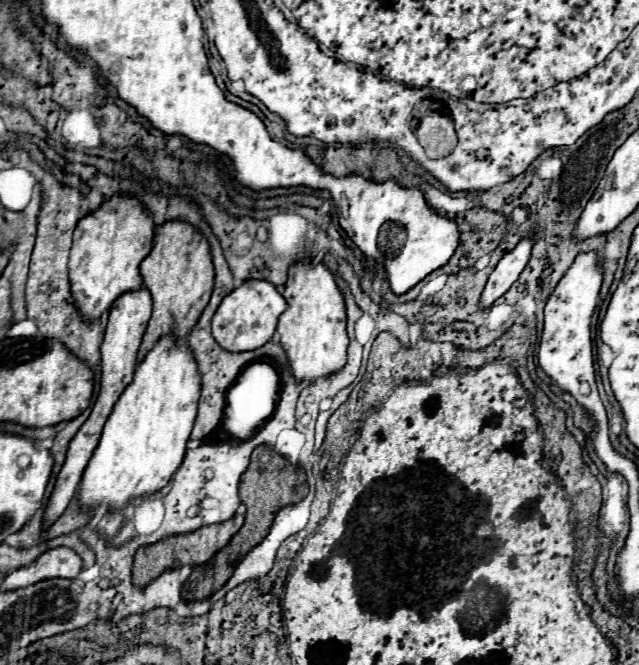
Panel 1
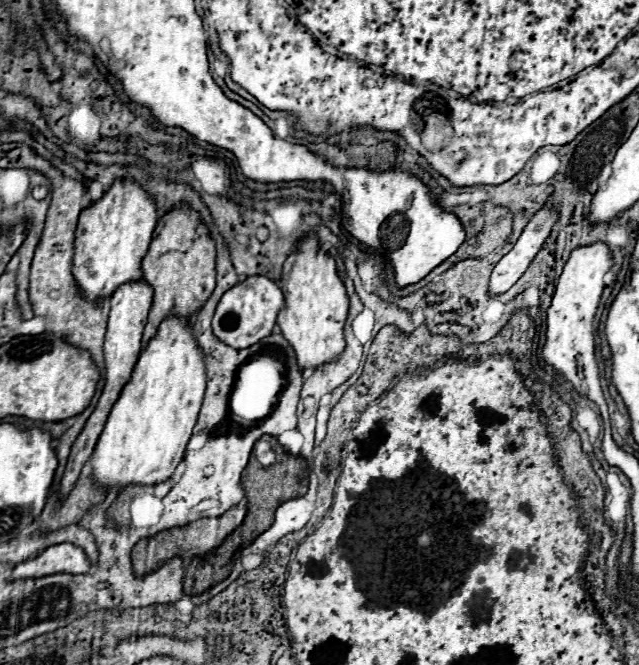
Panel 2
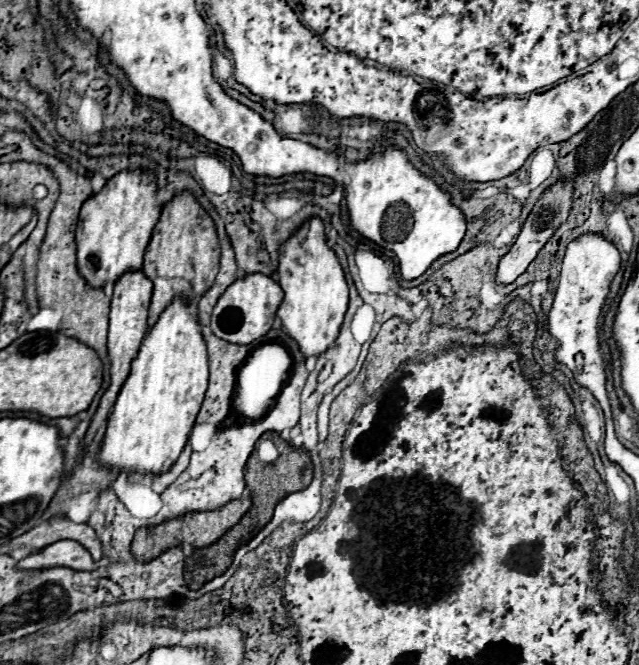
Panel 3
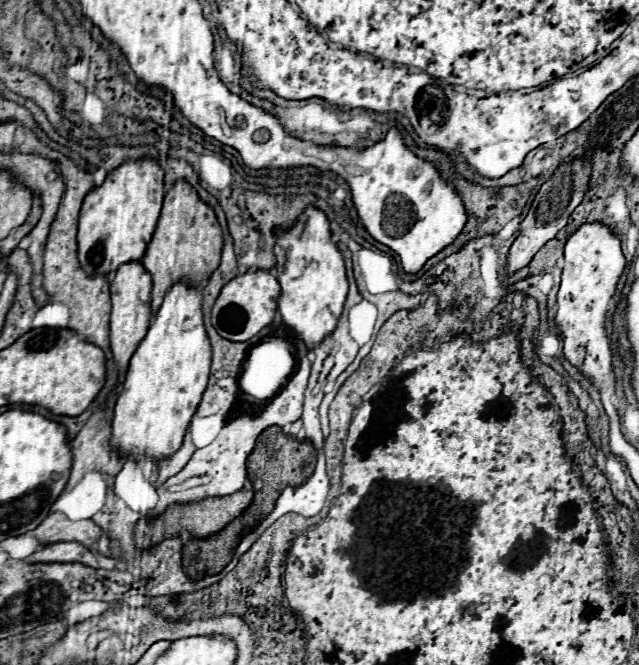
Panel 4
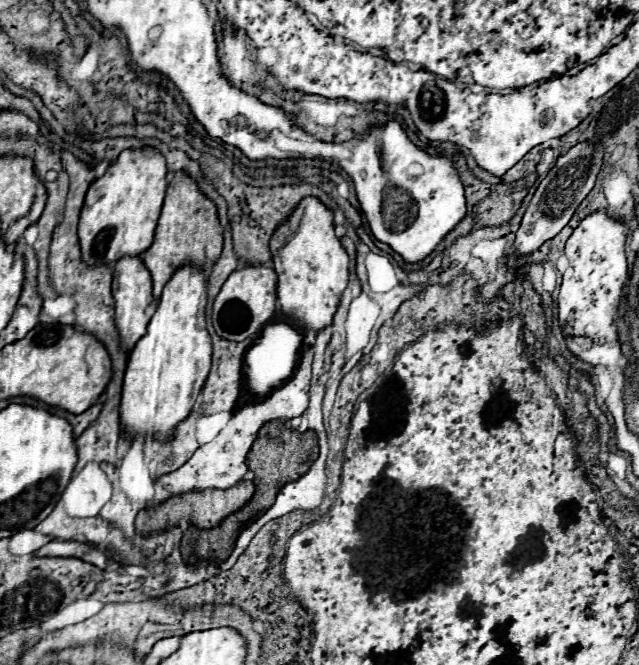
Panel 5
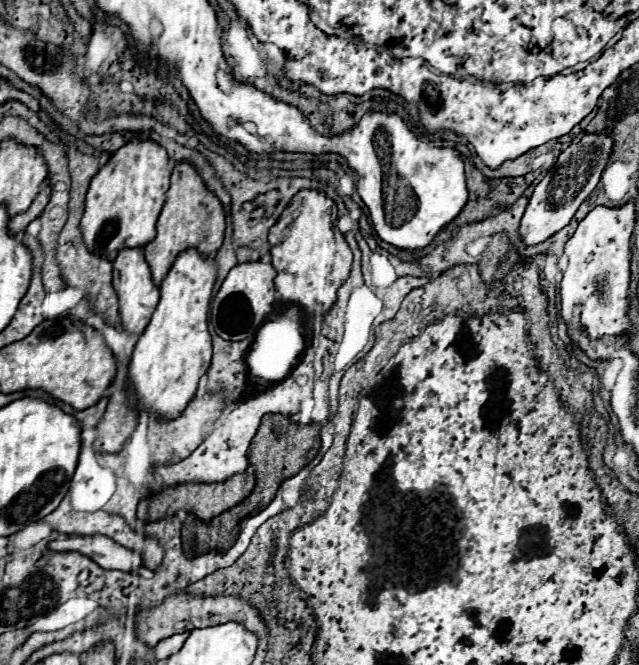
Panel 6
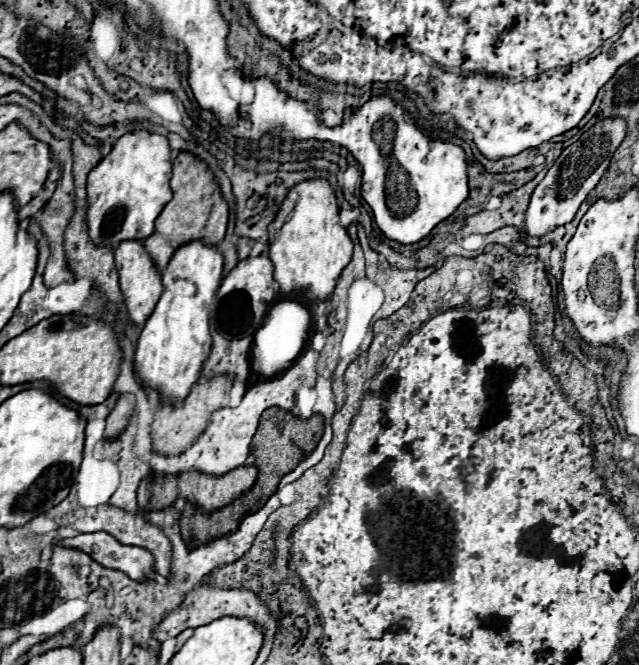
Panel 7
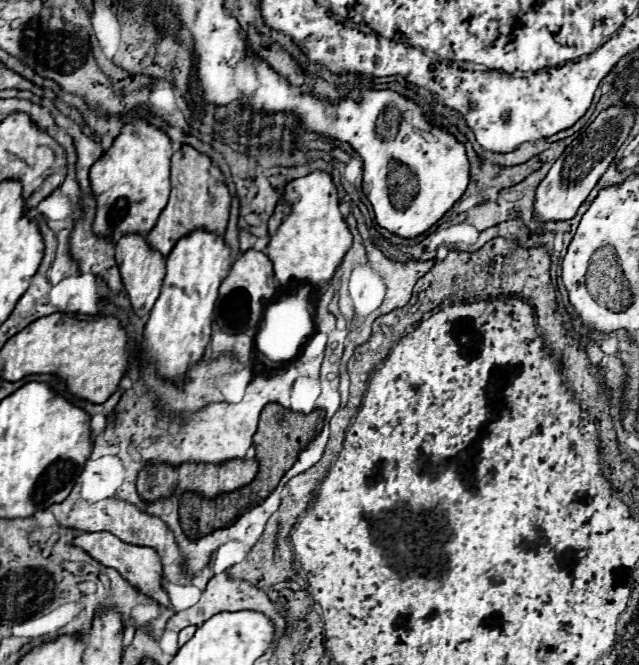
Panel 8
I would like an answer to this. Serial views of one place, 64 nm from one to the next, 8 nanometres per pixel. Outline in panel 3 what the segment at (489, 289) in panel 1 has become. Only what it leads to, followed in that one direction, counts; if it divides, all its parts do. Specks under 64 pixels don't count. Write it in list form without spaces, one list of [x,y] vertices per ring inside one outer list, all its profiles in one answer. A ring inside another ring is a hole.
[[[556,182],[554,186],[550,186],[542,198],[538,200],[538,204],[534,206],[534,210],[530,212],[530,216],[526,218],[524,226],[522,226],[522,232],[518,234],[514,246],[510,248],[510,252],[506,256],[502,256],[500,264],[498,264],[498,270],[496,270],[496,276],[494,276],[494,282],[496,284],[512,284],[520,274],[526,272],[526,268],[530,266],[530,262],[536,258],[536,254],[540,252],[540,248],[550,240],[550,236],[554,234],[554,230],[568,218],[568,210],[570,210],[570,204],[572,204],[572,182]]]

